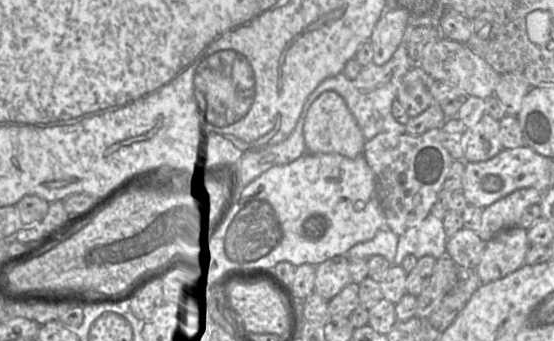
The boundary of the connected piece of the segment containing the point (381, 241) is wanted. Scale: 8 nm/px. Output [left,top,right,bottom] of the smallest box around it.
[346,227,399,264]

